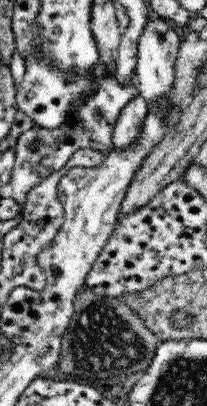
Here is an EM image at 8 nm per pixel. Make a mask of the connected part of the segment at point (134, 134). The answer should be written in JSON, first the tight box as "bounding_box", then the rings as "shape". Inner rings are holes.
{"bounding_box":[112,95,148,148],"shape":[[[137,95],[120,110],[112,132],[114,148],[128,147],[139,138],[148,113],[148,105],[141,95]]]}

